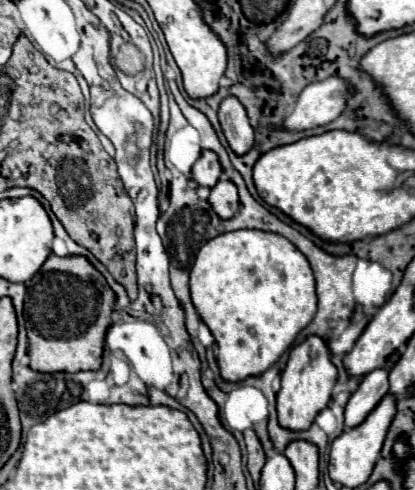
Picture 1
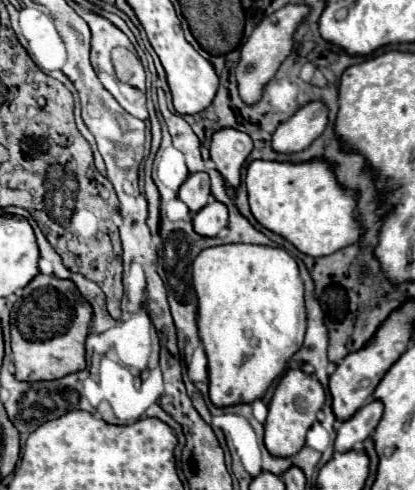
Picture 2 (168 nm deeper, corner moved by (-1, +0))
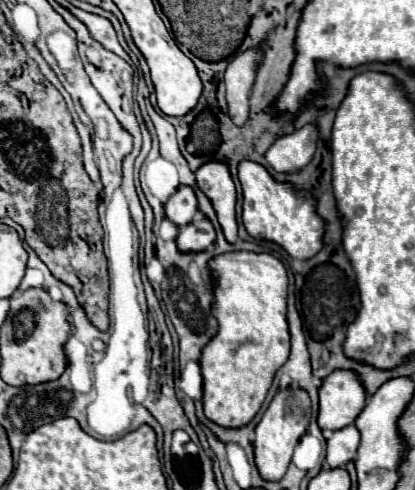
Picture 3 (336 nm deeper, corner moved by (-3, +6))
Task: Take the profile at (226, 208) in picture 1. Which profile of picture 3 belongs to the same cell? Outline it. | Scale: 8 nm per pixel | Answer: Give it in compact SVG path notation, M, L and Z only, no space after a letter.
M201 218L197 224L187 224L179 230L175 244L181 254L189 252L203 252L207 250L215 240L215 230L207 218Z

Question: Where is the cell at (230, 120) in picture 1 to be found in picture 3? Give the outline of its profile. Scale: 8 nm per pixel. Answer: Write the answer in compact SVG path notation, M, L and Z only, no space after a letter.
M207 162L195 172L197 188L211 200L217 214L217 222L223 230L227 242L237 242L237 222L235 222L235 184L231 180L225 162Z

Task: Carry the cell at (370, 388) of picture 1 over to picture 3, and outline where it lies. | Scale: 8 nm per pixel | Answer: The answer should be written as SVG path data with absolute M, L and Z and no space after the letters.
M347 426L343 430L331 432L327 440L327 458L325 466L327 468L343 468L347 462L351 462L357 454L359 448L359 432L355 426Z

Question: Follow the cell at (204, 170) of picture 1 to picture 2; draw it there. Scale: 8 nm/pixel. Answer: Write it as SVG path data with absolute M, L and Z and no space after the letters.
M207 172L191 174L183 182L181 192L177 192L177 196L189 206L191 212L197 212L199 208L203 208L213 198L211 196L211 186L209 186L209 174Z

